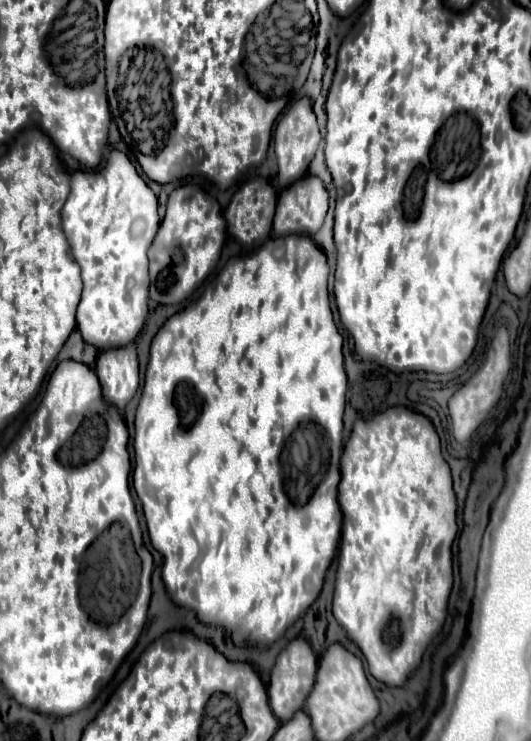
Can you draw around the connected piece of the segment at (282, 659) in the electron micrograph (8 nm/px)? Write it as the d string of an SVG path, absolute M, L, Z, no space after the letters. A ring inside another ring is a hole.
M305 639L291 641L277 657L277 663L271 673L271 683L269 683L269 705L279 721L289 721L297 711L303 709L303 703L311 691L311 685L315 683L315 673L317 673L317 657L309 643Z

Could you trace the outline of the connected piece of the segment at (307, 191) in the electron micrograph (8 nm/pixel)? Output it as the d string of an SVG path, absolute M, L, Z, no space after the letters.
M303 177L287 187L279 201L273 221L273 235L307 235L313 237L325 221L329 193L317 177Z

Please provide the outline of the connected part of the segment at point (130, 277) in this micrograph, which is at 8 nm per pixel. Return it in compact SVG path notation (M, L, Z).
M111 151L107 165L99 173L73 173L71 193L63 205L63 231L69 239L71 253L81 267L83 295L77 307L77 329L83 333L85 341L97 349L127 347L135 343L141 333L147 313L149 313L149 259L147 251L151 239L155 239L159 229L157 197L139 177L137 169L131 165L129 157L121 151Z

